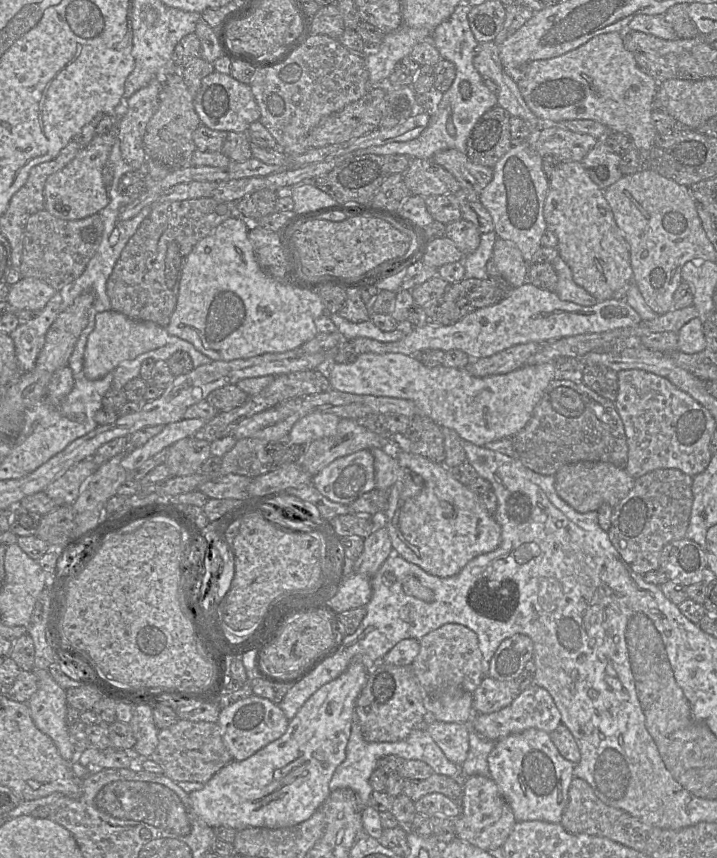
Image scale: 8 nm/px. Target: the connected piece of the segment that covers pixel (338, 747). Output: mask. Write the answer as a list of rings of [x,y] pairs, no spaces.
[[[352,661],[339,677],[323,685],[303,704],[280,738],[245,760],[232,760],[204,783],[202,789],[189,793],[194,812],[210,827],[226,826],[237,831],[247,827],[287,828],[309,819],[329,797],[330,780],[346,758],[356,700],[367,680],[363,663]]]

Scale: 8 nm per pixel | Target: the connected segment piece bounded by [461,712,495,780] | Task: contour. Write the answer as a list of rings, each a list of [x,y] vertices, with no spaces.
[[[474,712],[472,717],[465,723],[469,732],[469,751],[468,755],[461,765],[461,775],[463,780],[470,776],[489,776],[488,756],[492,751],[495,742],[481,737],[473,728],[473,719],[476,716]]]

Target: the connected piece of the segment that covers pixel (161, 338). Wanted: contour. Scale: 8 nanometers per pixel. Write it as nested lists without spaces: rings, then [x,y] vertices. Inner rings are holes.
[[[113,310],[97,313],[95,326],[87,339],[83,375],[89,380],[101,379],[109,372],[113,372],[122,362],[161,348],[168,342],[169,334],[166,329],[155,323],[134,321]]]

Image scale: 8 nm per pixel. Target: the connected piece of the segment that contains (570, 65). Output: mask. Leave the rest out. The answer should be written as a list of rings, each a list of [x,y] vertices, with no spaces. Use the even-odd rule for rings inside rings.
[[[623,33],[601,34],[563,55],[532,61],[528,64],[526,77],[516,83],[527,106],[543,125],[554,125],[574,119],[595,120],[609,131],[629,134],[634,140],[636,150],[640,151],[648,165],[648,153],[658,135],[651,117],[658,82],[639,68],[632,53],[624,46]]]

